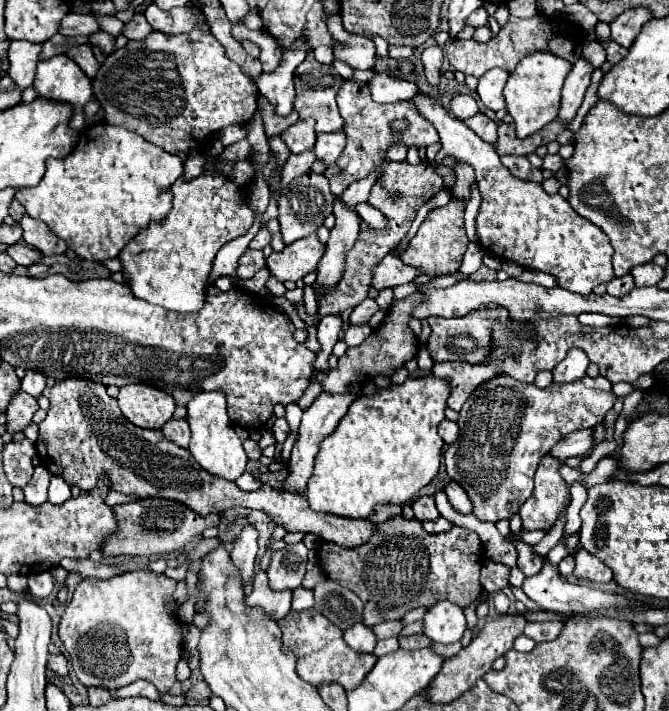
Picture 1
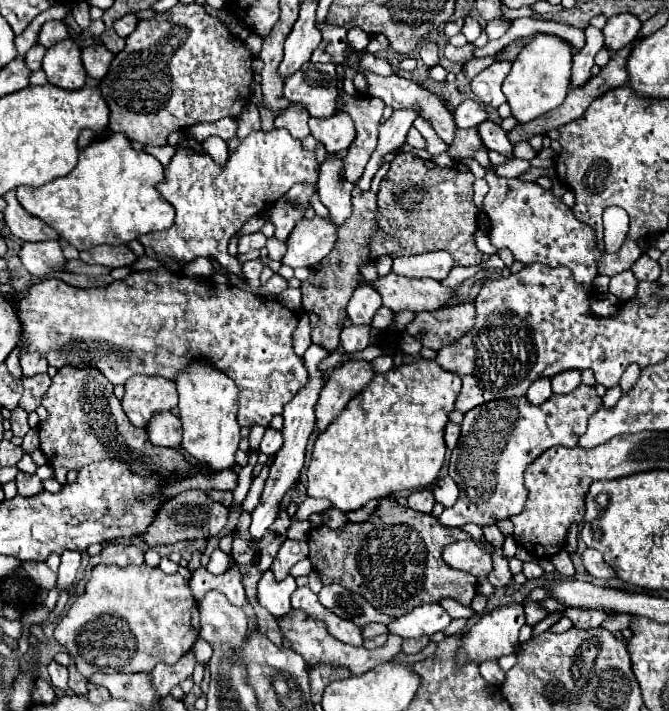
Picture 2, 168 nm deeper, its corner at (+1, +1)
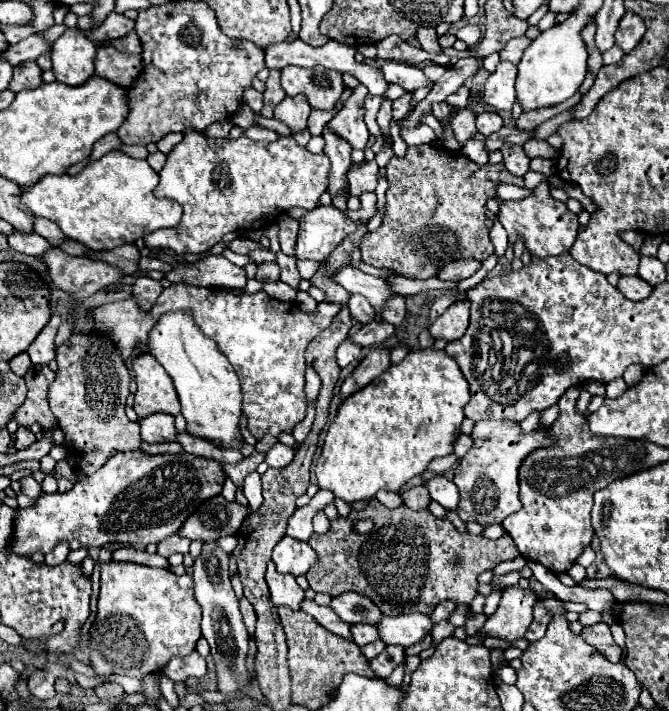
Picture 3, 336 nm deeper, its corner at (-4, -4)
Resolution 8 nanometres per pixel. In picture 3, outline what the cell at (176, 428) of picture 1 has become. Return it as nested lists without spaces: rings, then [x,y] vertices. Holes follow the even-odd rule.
[[[154,413],[142,421],[142,439],[146,443],[172,443],[178,439],[174,417],[168,413]]]

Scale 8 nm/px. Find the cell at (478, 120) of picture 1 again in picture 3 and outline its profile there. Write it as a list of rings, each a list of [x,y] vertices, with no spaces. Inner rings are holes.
[[[502,145],[500,151],[504,155],[504,165],[510,173],[514,173],[518,177],[524,177],[528,173],[530,159],[524,155],[520,145]]]

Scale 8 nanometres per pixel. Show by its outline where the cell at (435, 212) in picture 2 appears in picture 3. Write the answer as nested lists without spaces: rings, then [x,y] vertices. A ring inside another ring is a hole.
[[[418,145],[408,147],[406,157],[398,159],[392,157],[386,165],[386,179],[390,183],[386,191],[386,213],[382,219],[382,225],[366,233],[360,241],[362,261],[372,267],[386,267],[392,269],[404,277],[412,279],[428,279],[434,277],[436,271],[456,259],[476,259],[484,261],[494,253],[494,247],[488,237],[486,227],[486,199],[496,197],[496,177],[498,183],[518,183],[518,187],[524,187],[524,179],[508,173],[502,163],[498,165],[476,165],[468,157],[464,157],[458,151],[448,149],[434,149],[432,145]]]

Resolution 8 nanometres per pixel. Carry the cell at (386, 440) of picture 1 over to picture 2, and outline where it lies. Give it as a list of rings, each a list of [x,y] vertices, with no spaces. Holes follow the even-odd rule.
[[[421,358],[411,364],[395,366],[385,374],[377,374],[319,434],[307,468],[307,496],[327,498],[335,508],[351,512],[363,508],[373,498],[385,498],[401,490],[419,490],[433,484],[445,460],[443,430],[459,392],[461,378],[455,372],[441,368],[435,360]]]

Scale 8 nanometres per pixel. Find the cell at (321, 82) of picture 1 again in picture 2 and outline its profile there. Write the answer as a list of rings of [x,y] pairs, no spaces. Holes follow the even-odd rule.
[[[303,64],[295,74],[285,78],[285,96],[303,104],[311,116],[327,118],[335,114],[339,80],[333,64]]]

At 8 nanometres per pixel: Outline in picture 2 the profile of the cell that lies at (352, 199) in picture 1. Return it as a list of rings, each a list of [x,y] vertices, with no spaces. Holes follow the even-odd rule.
[[[419,106],[401,108],[401,110],[395,110],[393,116],[381,126],[381,130],[379,130],[379,144],[377,144],[375,152],[371,154],[371,160],[369,160],[369,164],[365,168],[363,178],[357,182],[357,188],[361,192],[367,192],[369,190],[371,178],[379,170],[383,156],[389,154],[389,152],[393,152],[395,148],[399,148],[405,142],[405,136],[407,136],[407,132],[413,126],[413,120],[417,116],[419,116]]]

